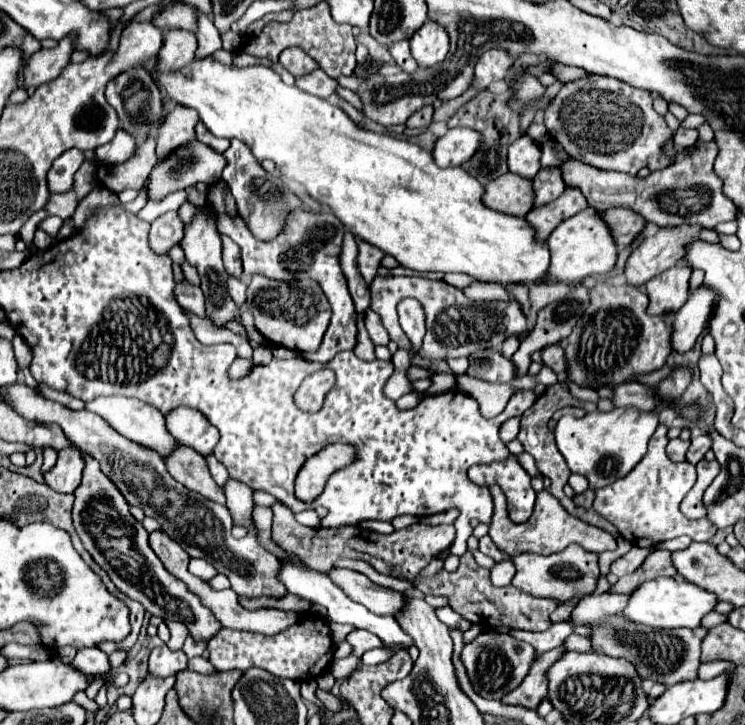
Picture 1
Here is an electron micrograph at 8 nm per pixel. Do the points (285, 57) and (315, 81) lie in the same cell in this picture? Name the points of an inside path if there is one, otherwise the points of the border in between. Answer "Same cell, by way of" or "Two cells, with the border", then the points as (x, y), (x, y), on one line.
Two cells, with the border (295, 79), (300, 78), (300, 76), (304, 76), (304, 74), (309, 74), (310, 72), (312, 72), (312, 70), (316, 70), (316, 68), (319, 67)

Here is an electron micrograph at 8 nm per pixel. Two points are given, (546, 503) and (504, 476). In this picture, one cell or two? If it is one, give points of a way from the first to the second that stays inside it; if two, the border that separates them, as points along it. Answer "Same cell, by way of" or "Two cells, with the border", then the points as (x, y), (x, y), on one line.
Two cells, with the border (489, 487), (498, 485), (502, 488), (502, 492), (506, 494), (508, 499), (508, 516), (516, 524), (526, 523), (530, 519), (534, 511), (537, 493)

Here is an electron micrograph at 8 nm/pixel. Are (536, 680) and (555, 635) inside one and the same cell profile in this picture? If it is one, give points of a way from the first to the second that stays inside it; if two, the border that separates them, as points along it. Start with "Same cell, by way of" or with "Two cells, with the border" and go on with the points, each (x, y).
Two cells, with the border (535, 659), (538, 659), (542, 654), (544, 654), (544, 652), (549, 652), (554, 648), (559, 648), (560, 646), (563, 646)

